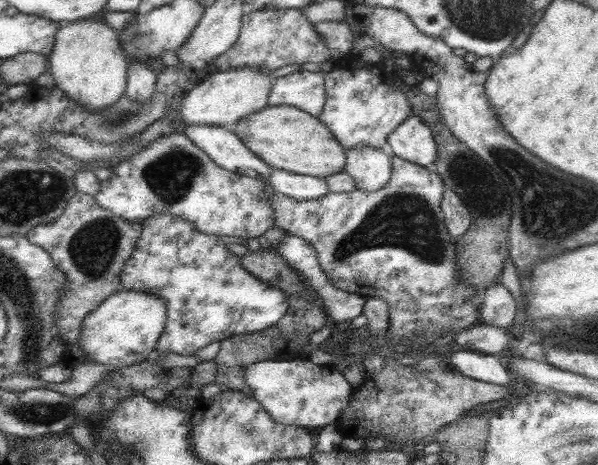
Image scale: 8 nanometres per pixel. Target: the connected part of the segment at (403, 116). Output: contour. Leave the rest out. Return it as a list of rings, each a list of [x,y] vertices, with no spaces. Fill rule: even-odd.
[[[363,65],[358,69],[334,67],[324,76],[326,101],[318,119],[326,124],[344,151],[358,146],[382,147],[390,133],[412,116],[408,96],[394,82],[384,82],[371,66]]]

